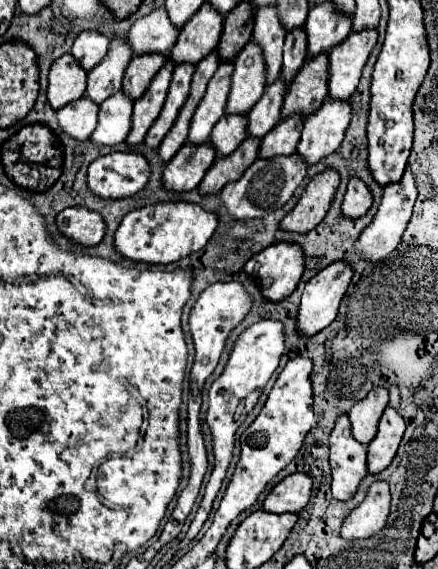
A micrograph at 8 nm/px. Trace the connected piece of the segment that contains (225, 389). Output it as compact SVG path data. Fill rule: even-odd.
M258 321L254 325L250 325L248 329L244 329L240 333L240 337L236 339L232 351L230 351L230 359L224 367L224 373L212 383L210 387L210 403L208 403L208 413L206 413L206 423L210 427L212 433L212 447L214 447L214 469L210 475L210 481L206 485L200 509L194 517L194 521L190 523L190 529L184 537L184 545L190 543L198 531L202 529L204 521L210 515L212 509L212 501L216 497L216 493L220 491L222 479L226 475L226 469L230 465L232 459L232 449L234 449L234 433L240 427L240 423L244 421L244 417L252 411L252 407L256 405L260 391L264 389L264 385L268 383L268 379L272 377L274 369L280 363L280 357L284 353L284 333L282 333L282 323L280 321ZM236 409L238 409L238 417L236 417Z

